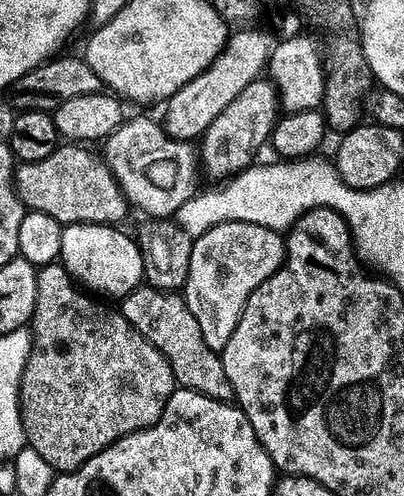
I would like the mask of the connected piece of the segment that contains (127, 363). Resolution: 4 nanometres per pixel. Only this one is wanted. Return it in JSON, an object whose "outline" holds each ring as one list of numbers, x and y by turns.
{"outline":[[64,265,39,267,36,317,30,323,30,333,33,337,32,355,26,364,26,372,20,385,20,411,24,421,24,437,27,445,34,452,38,452,38,456,42,456,42,460,46,460,46,464,50,464,53,471,60,474,74,473,78,468,85,466,94,456,98,456,103,450,113,446,118,440,158,424,162,412,166,412,166,404,170,400,170,396,178,389,176,377,166,360,166,356,162,356,162,352,158,352,158,348,154,348,154,344,150,344,150,340,143,338,140,331,125,320,123,313,116,311,115,314,114,311,107,310,103,304,105,305,103,301,81,292,77,283,66,272]]}

